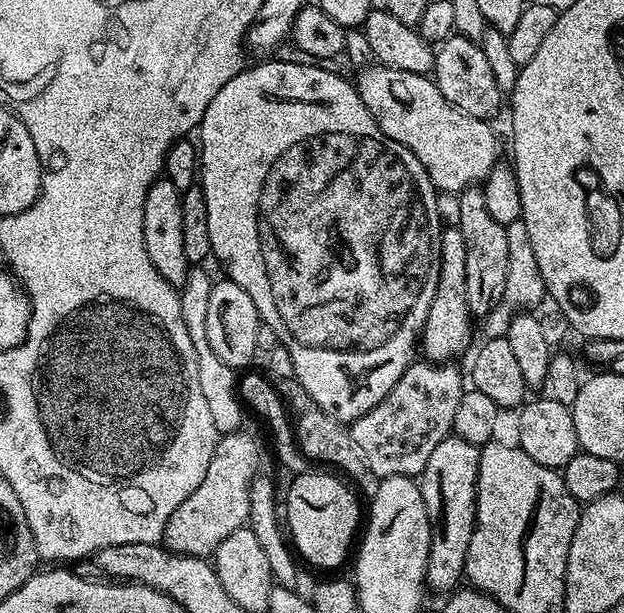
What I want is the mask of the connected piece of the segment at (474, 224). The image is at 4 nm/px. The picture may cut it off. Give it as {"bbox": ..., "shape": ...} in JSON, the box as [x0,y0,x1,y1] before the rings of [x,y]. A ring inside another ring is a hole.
{"bbox":[456,185,508,319],"shape":[[[477,185],[468,186],[457,195],[458,219],[456,225],[464,236],[468,252],[465,263],[468,275],[468,306],[475,319],[485,319],[502,303],[504,284],[508,284],[508,232],[506,227],[496,224],[488,213],[484,192]]]}

